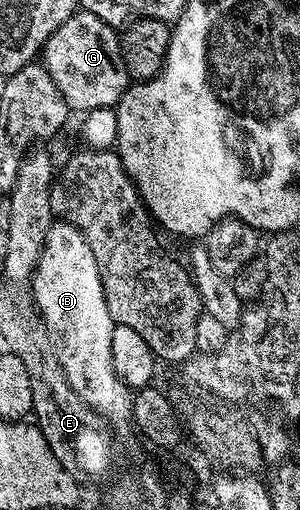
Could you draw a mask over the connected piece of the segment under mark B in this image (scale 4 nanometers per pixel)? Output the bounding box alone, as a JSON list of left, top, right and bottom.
[31,219,134,421]

